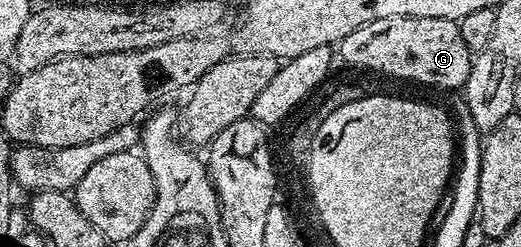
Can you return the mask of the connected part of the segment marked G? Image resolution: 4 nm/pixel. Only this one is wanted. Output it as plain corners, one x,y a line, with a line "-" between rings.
418,16
375,18
375,22
367,22
351,30
351,34
340,42
339,56
353,68
370,68
385,76
398,76
401,80
414,80
417,84
434,84
437,88
457,90
464,89
474,59
467,42
463,42
458,21

